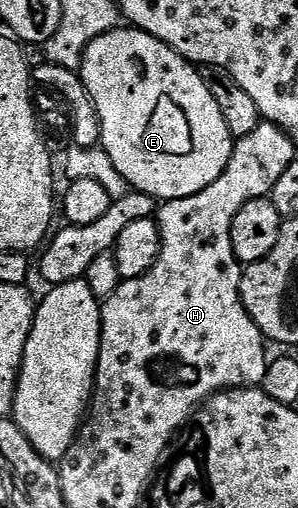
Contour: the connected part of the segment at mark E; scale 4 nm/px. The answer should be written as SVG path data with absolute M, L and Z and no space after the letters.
M118 28L91 40L91 44L86 48L85 55L81 61L79 71L83 84L91 96L91 100L97 109L97 115L101 121L101 149L111 156L111 164L123 176L126 183L138 194L149 194L151 197L170 202L183 196L195 196L195 192L203 192L207 184L215 184L219 176L227 168L227 164L233 155L233 143L235 141L233 133L227 128L227 120L223 120L223 112L219 112L219 104L215 104L215 96L207 88L202 71L194 63L188 62L182 54L176 54L167 44L163 44L155 36L136 28Z

